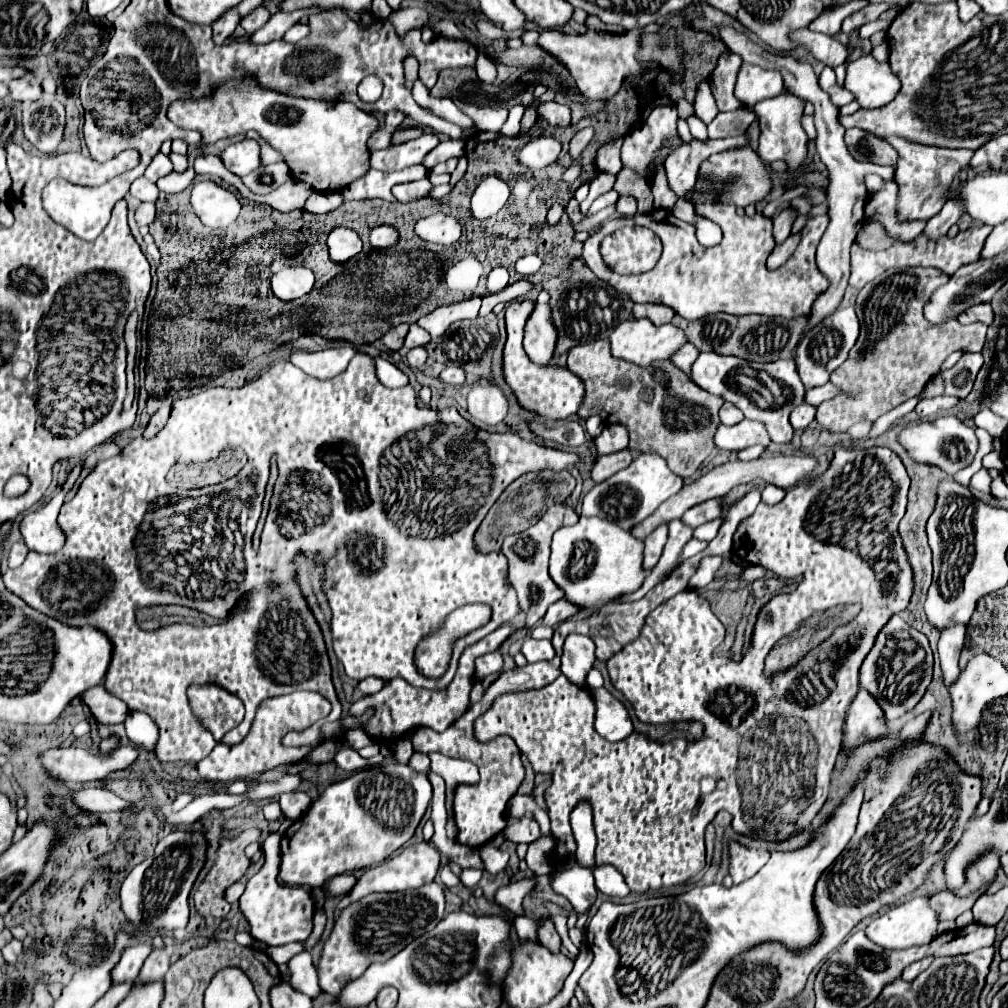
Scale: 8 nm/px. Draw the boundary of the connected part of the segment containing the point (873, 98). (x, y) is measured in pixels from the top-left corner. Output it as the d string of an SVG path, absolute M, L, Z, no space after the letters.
M861 56L847 64L845 88L855 94L861 108L879 108L895 98L899 80L887 62L877 62L873 56Z

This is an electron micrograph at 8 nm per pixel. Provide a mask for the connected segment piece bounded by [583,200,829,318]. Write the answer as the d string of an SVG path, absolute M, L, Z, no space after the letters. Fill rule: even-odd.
M715 200L699 202L697 212L721 226L723 230L721 244L713 248L701 246L695 238L695 228L691 224L683 220L679 220L679 224L673 224L669 218L671 212L661 208L651 210L647 214L637 212L635 216L619 216L615 220L605 222L597 232L593 232L583 242L585 244L583 260L593 270L595 276L607 280L619 292L627 292L633 302L661 302L675 308L675 312L681 314L683 318L703 318L711 312L765 314L783 318L793 318L799 314L809 316L815 298L827 288L827 278L819 272L815 264L815 250L829 224L827 216L811 218L807 226L801 230L803 238L795 254L781 268L769 270L765 262L775 248L771 216L765 216L763 212L757 212L755 216L737 216L735 206L731 204L721 206L721 202ZM629 224L651 228L663 242L663 254L651 272L611 276L611 268L607 268L601 258L599 244L607 234Z

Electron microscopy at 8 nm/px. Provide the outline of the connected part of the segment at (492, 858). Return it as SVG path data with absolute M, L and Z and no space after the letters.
M487 844L479 848L479 854L481 854L481 858L483 858L483 862L485 862L485 866L491 874L499 874L501 870L505 870L505 866L509 862L507 852L503 852L499 848L493 848L493 846L487 846Z

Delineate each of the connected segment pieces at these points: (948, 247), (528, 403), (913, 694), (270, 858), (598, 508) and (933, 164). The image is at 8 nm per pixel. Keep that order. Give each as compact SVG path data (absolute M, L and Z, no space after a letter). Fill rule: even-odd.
M971 226L967 230L961 230L957 234L957 238L949 238L949 236L941 236L937 240L931 240L925 232L919 234L915 240L911 242L899 242L889 250L879 250L879 252L871 252L861 248L855 241L851 249L851 276L849 277L849 285L855 288L863 288L867 282L875 280L879 274L883 274L889 266L897 266L897 268L907 268L907 266L933 266L943 270L945 274L955 274L961 266L971 264L975 260L979 260L983 244L987 240L987 236L991 234L993 226ZM873 256L873 258L871 258ZM867 264L867 266L865 266Z
M519 300L519 302L511 302L505 310L507 342L503 348L503 376L523 410L527 410L535 416L553 420L553 422L565 420L565 418L577 414L577 410L581 408L581 404L585 400L585 384L567 366L559 366L559 364L539 366L525 354L523 334L525 334L525 324L527 324L533 308L535 308L533 300Z
M893 614L889 622L881 628L875 638L873 650L861 664L861 686L867 688L883 706L887 720L901 718L905 712L913 710L923 698L933 672L933 652L929 640L919 630L911 628L901 620L899 614Z
M279 832L272 833L261 843L265 864L247 882L247 888L245 888L243 896L239 898L241 912L245 914L245 918L251 924L253 938L257 938L269 946L279 946L279 944L287 944L287 942L303 942L305 938L309 938L309 934L313 930L311 918L313 918L315 908L313 908L313 900L311 900L309 890L299 888L299 886L287 886L278 880L282 837L283 834L279 834Z
M641 454L631 462L631 466L603 480L583 498L583 516L599 516L603 520L619 524L623 530L631 530L681 488L683 478L673 474L661 456Z
M889 136L887 142L893 144L893 148L899 152L899 160L895 166L897 184L899 184L899 218L901 220L929 220L933 214L937 214L947 202L947 194L951 192L953 178L969 166L969 160L973 158L973 150L961 148L961 150L949 150L949 148L935 148L935 146L923 146L909 140L901 140L895 136Z

